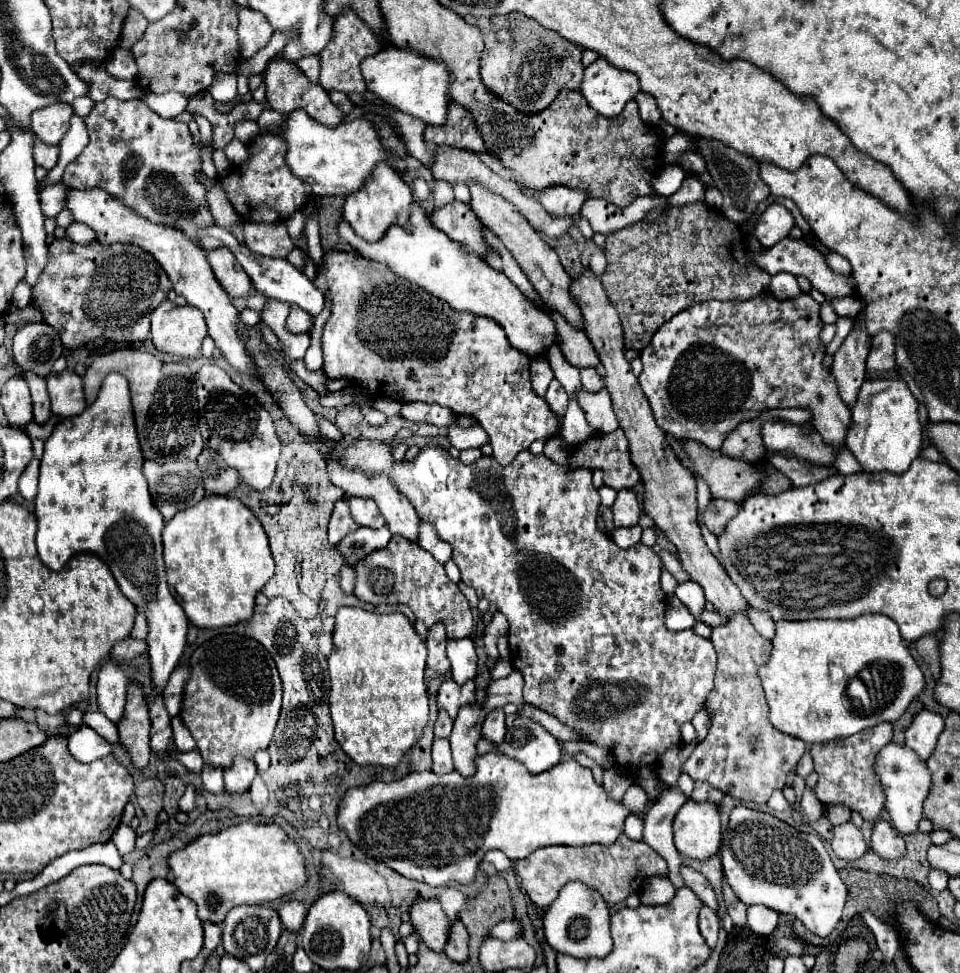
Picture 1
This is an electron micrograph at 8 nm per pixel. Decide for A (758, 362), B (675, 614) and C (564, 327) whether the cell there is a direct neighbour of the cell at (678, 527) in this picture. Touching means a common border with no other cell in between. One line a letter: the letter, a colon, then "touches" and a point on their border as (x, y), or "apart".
A: touches (649, 407)
B: apart
C: touches (591, 345)

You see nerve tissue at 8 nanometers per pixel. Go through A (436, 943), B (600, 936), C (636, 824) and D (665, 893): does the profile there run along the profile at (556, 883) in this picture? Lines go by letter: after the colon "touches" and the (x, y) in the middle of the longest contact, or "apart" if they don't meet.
A: apart
B: touches (586, 885)
C: touches (630, 838)
D: touches (646, 880)

